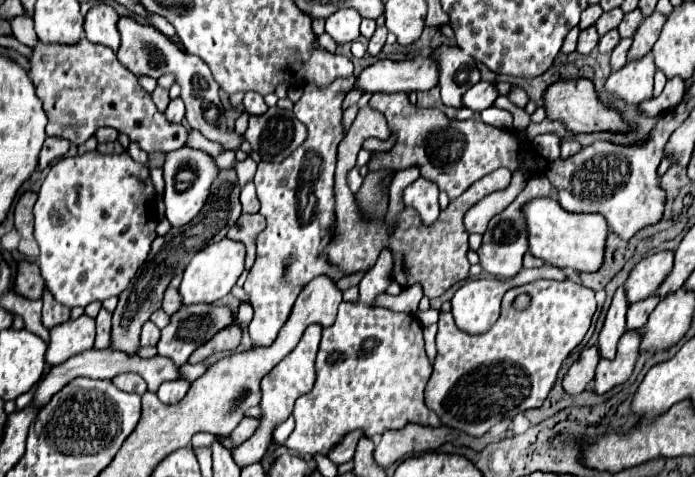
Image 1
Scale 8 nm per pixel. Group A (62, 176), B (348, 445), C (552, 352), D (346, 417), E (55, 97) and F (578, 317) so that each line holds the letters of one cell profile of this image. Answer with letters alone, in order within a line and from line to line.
A
B
C F
D
E

